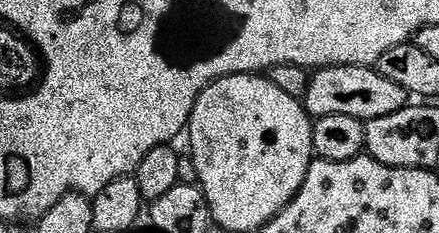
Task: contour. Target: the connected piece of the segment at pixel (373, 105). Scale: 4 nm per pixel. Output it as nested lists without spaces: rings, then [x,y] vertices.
[[[322,66],[314,69],[303,99],[305,110],[314,120],[323,116],[355,116],[363,123],[379,116],[391,116],[391,112],[399,112],[406,104],[405,90],[368,66]]]

